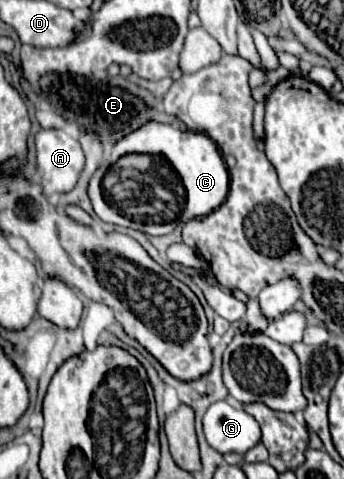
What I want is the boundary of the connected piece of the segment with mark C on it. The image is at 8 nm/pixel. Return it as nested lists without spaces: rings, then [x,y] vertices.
[[[149,122],[141,126],[139,130],[127,134],[121,138],[115,148],[113,148],[113,158],[121,158],[125,154],[151,154],[151,156],[163,156],[167,162],[173,166],[173,170],[179,174],[183,186],[185,186],[185,204],[179,208],[179,224],[207,216],[209,212],[217,210],[221,202],[227,196],[229,190],[229,172],[227,166],[223,164],[223,158],[215,146],[215,142],[199,132],[185,130],[181,132],[177,126],[171,124],[159,124],[159,122]]]

